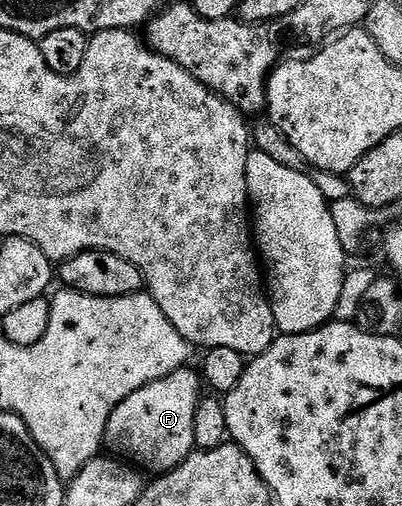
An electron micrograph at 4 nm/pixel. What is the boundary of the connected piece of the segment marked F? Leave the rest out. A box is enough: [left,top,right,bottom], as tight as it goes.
[103,367,201,475]

